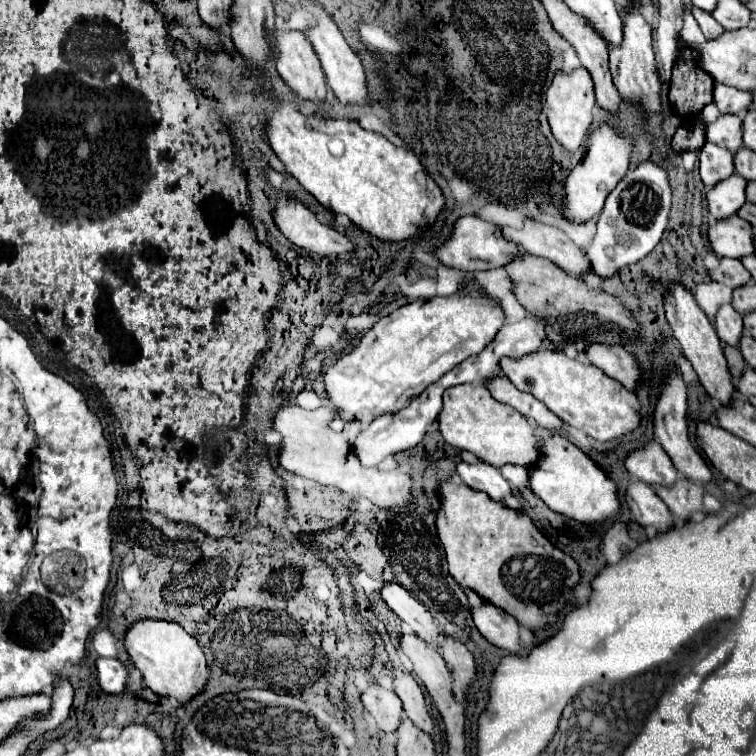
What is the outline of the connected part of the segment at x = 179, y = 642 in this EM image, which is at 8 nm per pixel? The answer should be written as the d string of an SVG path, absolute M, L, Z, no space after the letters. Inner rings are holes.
M139 620L127 632L125 646L131 656L131 662L143 672L147 686L159 696L175 698L181 704L187 704L191 698L205 690L207 680L211 678L211 670L207 668L207 660L199 642L175 622Z

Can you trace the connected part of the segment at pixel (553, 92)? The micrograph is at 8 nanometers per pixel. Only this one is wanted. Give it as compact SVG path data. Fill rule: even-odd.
M575 68L571 72L557 72L545 90L545 104L547 104L547 114L549 114L549 124L551 124L553 136L569 152L575 152L583 144L583 138L587 136L587 132L593 124L595 92L593 92L591 74L585 68Z

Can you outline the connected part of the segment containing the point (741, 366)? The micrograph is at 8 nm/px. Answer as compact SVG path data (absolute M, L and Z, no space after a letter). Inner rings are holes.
M725 346L723 348L725 352L725 358L727 358L727 364L729 364L729 370L733 374L735 380L739 380L739 376L743 374L745 370L745 360L743 360L743 354L735 348L735 346Z

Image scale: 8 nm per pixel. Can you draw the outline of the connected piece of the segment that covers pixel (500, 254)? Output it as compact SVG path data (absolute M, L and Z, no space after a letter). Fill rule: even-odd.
M471 214L471 216L463 216L455 224L451 240L445 242L437 250L437 258L441 264L445 264L449 268L457 268L457 270L465 270L465 272L477 272L477 270L489 270L489 268L503 268L521 252L523 250L519 248L519 244L503 238L501 228L497 224L487 222L487 220Z

